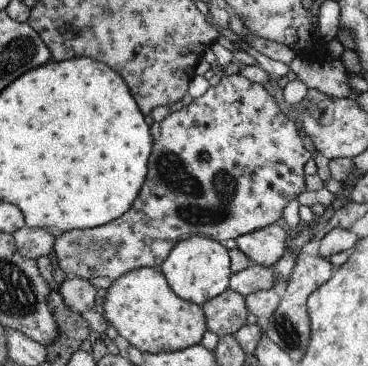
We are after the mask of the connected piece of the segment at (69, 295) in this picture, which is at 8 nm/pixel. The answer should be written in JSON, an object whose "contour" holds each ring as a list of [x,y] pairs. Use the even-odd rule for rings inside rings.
{"contour":[[[71,277],[60,284],[57,292],[62,297],[65,307],[82,315],[95,309],[96,290],[86,279]]]}

